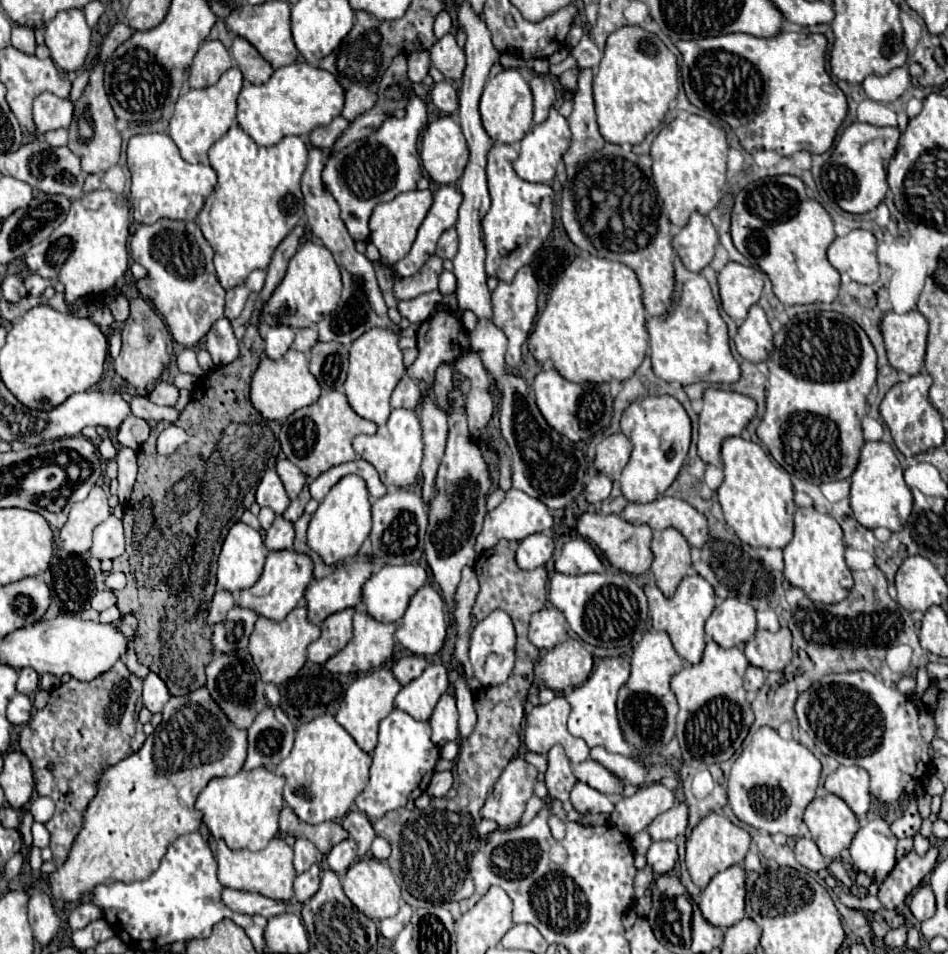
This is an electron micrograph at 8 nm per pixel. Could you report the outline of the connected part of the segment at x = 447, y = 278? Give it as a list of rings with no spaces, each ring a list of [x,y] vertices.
[[[443,271],[441,279],[439,279],[439,291],[441,291],[443,295],[449,295],[449,293],[455,291],[455,285],[457,285],[455,275],[453,275],[451,271]]]

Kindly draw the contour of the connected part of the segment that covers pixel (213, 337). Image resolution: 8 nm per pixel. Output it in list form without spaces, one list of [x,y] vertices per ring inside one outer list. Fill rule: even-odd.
[[[223,317],[211,327],[205,349],[211,353],[211,359],[217,367],[229,365],[235,361],[235,357],[239,357],[239,339],[235,337],[229,319]]]

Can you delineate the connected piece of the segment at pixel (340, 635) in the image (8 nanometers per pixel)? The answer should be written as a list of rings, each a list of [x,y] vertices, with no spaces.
[[[345,609],[325,619],[321,625],[321,637],[309,645],[309,661],[323,665],[347,645],[353,637],[353,613],[355,609]]]

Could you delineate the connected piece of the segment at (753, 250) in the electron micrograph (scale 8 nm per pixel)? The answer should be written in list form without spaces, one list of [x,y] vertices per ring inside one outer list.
[[[765,177],[741,189],[735,197],[731,237],[737,251],[767,273],[781,303],[805,305],[837,299],[839,271],[827,261],[827,249],[835,239],[833,219],[819,201],[807,197],[799,177]]]

